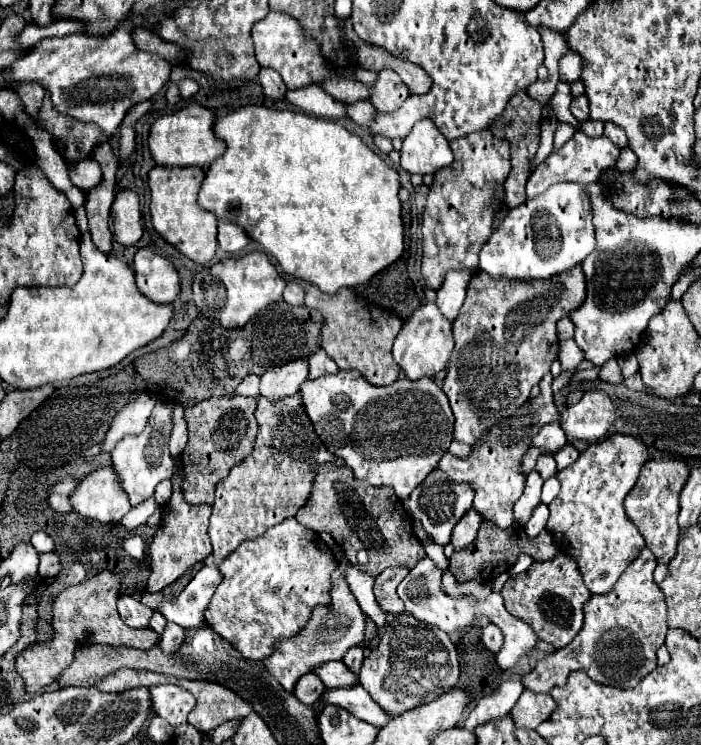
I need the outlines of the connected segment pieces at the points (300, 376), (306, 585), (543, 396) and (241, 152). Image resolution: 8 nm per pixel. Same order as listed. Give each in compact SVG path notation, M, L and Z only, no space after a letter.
M298 359L266 371L260 377L260 395L268 401L290 397L298 391L300 383L308 377L308 359Z
M286 519L286 523L270 527L262 537L242 543L218 565L222 583L216 587L210 605L206 607L206 623L246 659L262 661L274 651L278 639L290 639L302 631L316 605L330 601L330 575L336 565L332 549L318 533L302 527L296 519Z
M546 375L540 381L540 395L534 399L528 399L516 411L516 415L500 421L498 425L492 425L488 429L488 433L482 437L482 441L478 441L472 447L472 451L466 459L458 459L454 455L444 455L438 463L438 467L442 471L446 471L446 475L450 479L464 481L464 483L470 483L474 487L474 493L476 493L474 495L474 509L482 515L484 521L490 521L500 529L508 529L514 523L512 507L520 499L520 495L524 493L526 473L522 471L522 455L530 449L532 437L538 435L542 425L558 419L558 411L554 407L550 383L552 383L552 375Z
M246 105L246 107L234 109L232 113L218 117L214 131L228 145L228 149L222 157L218 157L208 167L206 179L198 193L198 203L204 209L212 211L218 219L232 221L232 223L238 223L240 227L244 227L248 231L250 239L258 241L268 253L272 253L278 259L278 263L286 275L308 281L308 283L320 287L320 291L334 295L342 287L350 289L350 287L368 283L376 273L380 273L382 269L392 265L404 253L404 223L402 223L402 203L398 199L398 191L400 191L398 171L390 169L358 135L346 131L342 125L338 125L330 119L306 115L302 111L288 111L288 109L280 111L280 109L272 109L272 107L264 107L264 105Z

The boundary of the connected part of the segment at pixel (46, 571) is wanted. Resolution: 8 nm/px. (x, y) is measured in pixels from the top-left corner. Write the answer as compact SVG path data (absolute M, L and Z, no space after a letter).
M44 553L40 555L40 577L42 579L50 579L50 577L56 577L60 573L62 565L60 565L60 559L56 553Z

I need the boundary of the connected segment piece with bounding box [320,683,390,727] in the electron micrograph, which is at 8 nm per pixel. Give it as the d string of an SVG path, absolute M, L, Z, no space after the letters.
M360 683L354 685L354 687L324 691L320 705L322 707L326 707L326 705L342 707L348 713L354 713L358 719L368 721L376 727L384 727L390 721L390 717L386 713L382 713L378 703L374 703L374 699L368 695L368 691Z

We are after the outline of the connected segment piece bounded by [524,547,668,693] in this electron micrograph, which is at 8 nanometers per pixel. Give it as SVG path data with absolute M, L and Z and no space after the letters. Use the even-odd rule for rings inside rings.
M644 547L642 553L620 575L620 579L616 581L612 591L608 591L606 595L592 595L586 601L586 605L584 605L586 617L584 617L584 627L582 627L580 635L576 635L576 639L568 647L558 649L556 653L540 659L536 663L536 667L524 677L524 687L530 691L536 691L536 693L548 693L554 685L564 685L566 677L578 669L586 671L590 679L594 679L596 683L602 683L602 685L614 685L614 687L624 687L624 689L636 687L640 683L640 679L656 667L656 651L664 645L666 633L668 633L666 603L664 603L662 589L652 579L654 569L656 569L654 553L648 547Z

